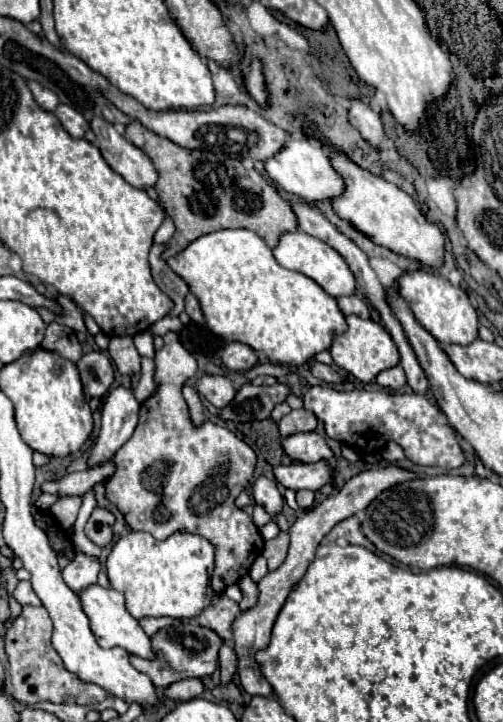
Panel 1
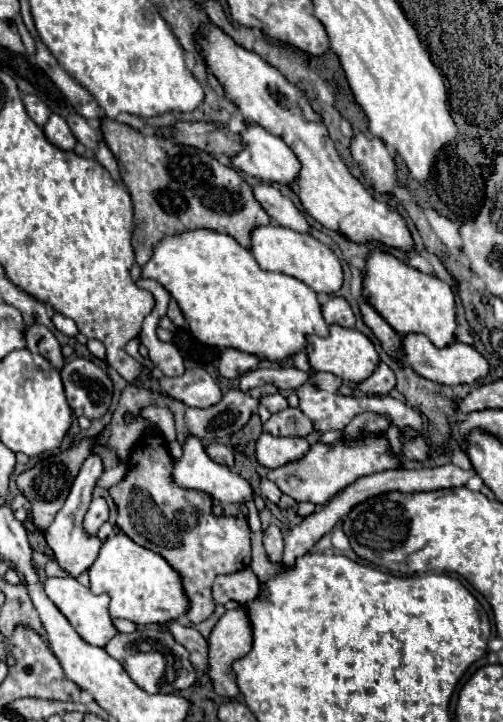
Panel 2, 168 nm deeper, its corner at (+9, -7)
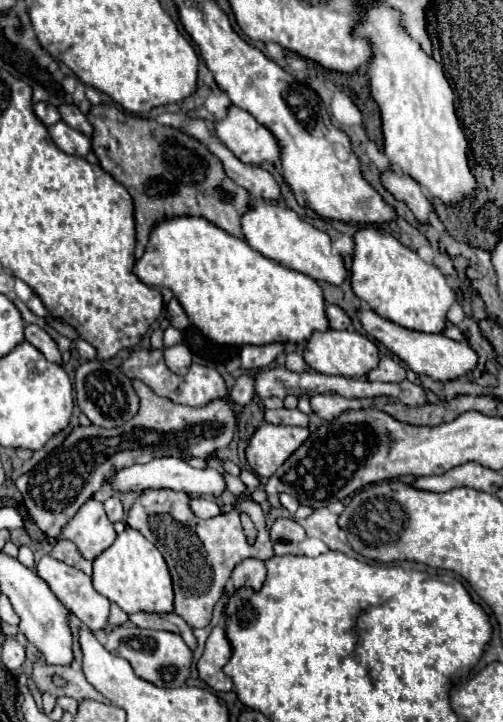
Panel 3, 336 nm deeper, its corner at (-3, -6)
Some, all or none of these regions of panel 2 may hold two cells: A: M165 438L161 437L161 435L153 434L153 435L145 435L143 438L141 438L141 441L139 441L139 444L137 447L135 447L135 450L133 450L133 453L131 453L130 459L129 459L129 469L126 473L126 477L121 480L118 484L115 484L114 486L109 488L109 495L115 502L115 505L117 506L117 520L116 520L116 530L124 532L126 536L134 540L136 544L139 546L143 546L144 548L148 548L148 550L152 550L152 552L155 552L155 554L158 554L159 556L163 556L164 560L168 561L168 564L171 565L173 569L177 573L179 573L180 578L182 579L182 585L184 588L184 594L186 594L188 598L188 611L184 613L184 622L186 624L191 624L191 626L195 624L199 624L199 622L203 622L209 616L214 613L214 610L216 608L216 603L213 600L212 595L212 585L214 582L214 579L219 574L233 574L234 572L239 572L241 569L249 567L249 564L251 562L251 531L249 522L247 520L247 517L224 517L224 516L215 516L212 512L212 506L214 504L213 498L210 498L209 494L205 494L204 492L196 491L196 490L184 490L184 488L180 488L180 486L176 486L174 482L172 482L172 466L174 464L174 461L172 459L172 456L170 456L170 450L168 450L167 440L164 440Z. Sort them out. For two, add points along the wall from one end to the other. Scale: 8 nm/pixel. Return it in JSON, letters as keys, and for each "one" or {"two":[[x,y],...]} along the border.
{"A":"one"}

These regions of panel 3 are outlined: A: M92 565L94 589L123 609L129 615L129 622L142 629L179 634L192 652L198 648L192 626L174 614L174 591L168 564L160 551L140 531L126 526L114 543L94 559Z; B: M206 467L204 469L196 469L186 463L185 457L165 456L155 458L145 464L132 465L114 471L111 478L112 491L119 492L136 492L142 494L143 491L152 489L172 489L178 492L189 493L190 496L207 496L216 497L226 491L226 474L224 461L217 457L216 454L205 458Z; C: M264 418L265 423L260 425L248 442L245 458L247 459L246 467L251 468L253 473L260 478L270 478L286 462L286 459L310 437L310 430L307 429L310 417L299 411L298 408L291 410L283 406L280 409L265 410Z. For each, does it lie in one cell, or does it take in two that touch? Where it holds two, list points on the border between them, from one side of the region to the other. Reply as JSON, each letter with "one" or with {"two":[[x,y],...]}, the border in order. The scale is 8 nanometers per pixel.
{"A":{"two":[[173,612],[153,613],[138,611],[129,616]]},"B":"one","C":{"two":[[265,422],[297,425],[306,428]]}}

